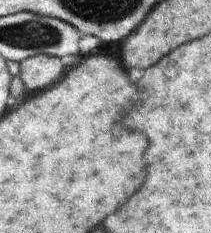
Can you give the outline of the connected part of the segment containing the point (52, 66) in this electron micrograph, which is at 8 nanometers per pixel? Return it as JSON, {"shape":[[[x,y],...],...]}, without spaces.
{"shape":[[[40,54],[21,63],[20,75],[32,91],[44,91],[64,77],[68,63],[61,57]]]}

